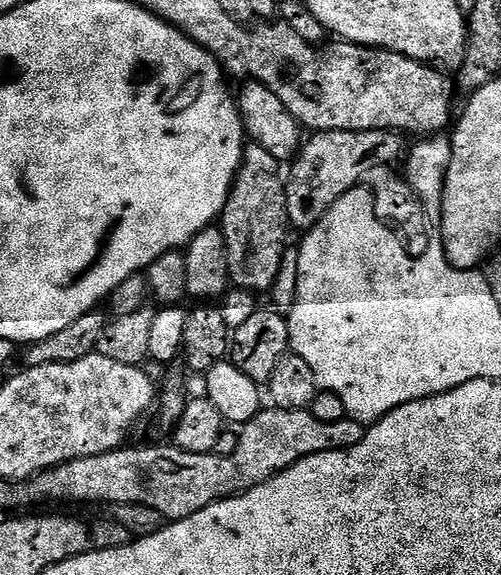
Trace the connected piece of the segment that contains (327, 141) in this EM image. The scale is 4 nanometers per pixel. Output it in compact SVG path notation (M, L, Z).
M317 131L312 134L313 137L302 144L295 160L292 162L293 170L288 170L287 180L285 182L285 194L287 195L287 215L289 216L289 224L294 230L308 231L314 229L323 219L323 215L327 215L327 211L331 211L331 207L335 207L335 203L343 195L347 195L347 191L358 188L363 182L365 170L370 169L367 163L372 163L374 167L380 165L388 165L396 162L397 158L406 152L407 145L404 145L402 134L389 133L383 131L327 131L326 133Z

